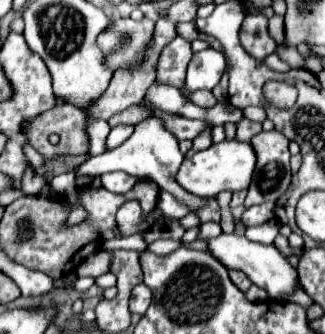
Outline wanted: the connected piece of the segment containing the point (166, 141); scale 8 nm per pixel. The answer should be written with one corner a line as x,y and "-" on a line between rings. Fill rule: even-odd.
147,118
147,120
141,120
137,126
135,126
135,132
131,134
131,138
127,142
123,142
119,148
115,150
109,150
109,152
103,152
101,156
93,156
89,158
87,162
83,162
79,168
77,168
77,176
79,174
89,174
89,176
101,176
105,172
115,172
115,170
123,170
123,172
129,172
131,176
149,176
153,178
153,182
161,188
161,190
167,190
171,192
179,202
187,204
191,208
191,212
199,212
205,204
207,204
207,198
199,198
199,196
193,196
189,192
185,192
177,182
175,182
175,172
179,168
179,164
183,162
185,156
181,156
179,152
179,146
177,146
177,138
163,128
163,122
157,120
157,118

